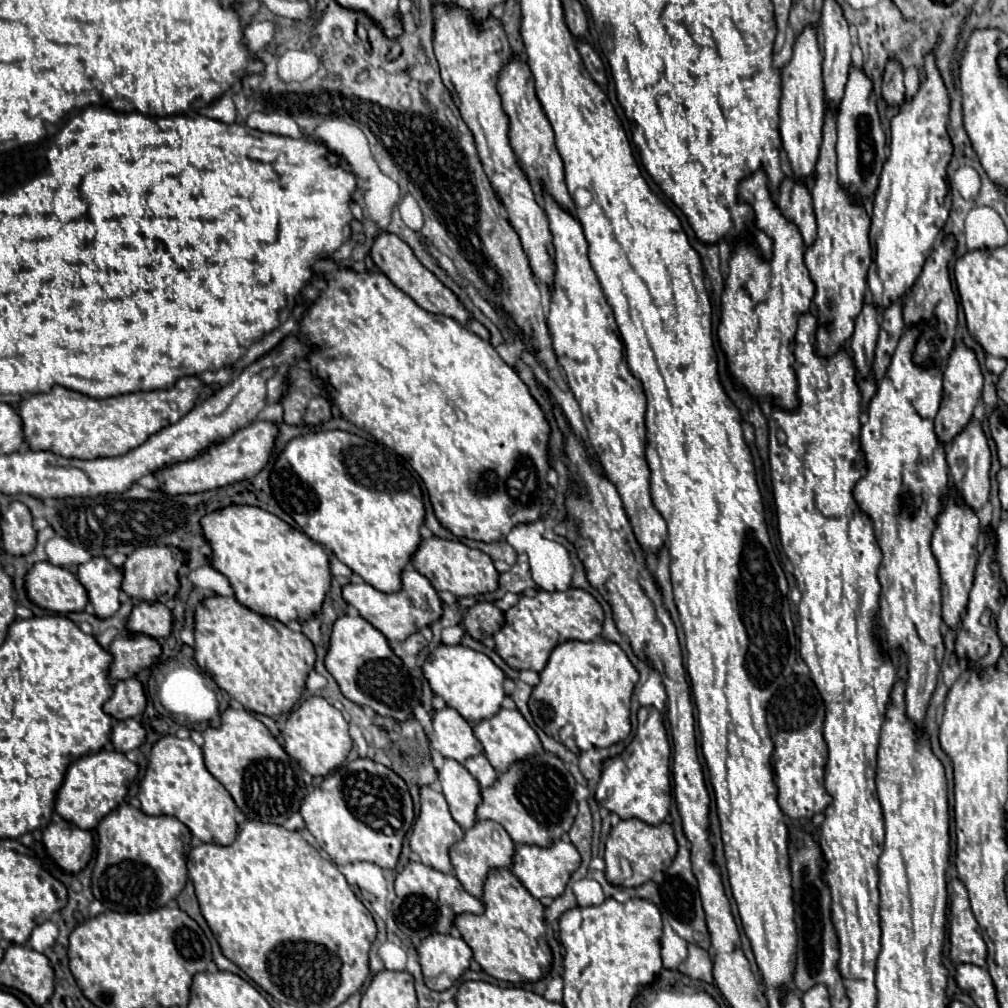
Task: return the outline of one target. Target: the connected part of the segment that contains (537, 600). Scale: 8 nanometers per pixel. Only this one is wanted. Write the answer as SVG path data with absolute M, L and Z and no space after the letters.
M570 588L566 592L538 590L536 596L520 596L520 602L506 612L506 624L492 638L496 640L498 654L510 668L542 672L550 652L558 644L566 640L590 642L600 638L602 622L604 610L590 592L580 588Z

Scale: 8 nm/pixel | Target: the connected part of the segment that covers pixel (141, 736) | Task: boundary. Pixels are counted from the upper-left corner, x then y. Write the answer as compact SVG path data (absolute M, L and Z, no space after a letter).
M126 718L126 720L118 720L114 724L112 742L114 742L116 750L126 754L126 752L138 748L144 740L146 740L146 728L138 720Z

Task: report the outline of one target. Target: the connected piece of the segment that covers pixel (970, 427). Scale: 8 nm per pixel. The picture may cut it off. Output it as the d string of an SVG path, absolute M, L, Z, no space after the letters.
M970 420L966 424L966 428L954 438L952 448L946 454L948 460L948 468L950 468L950 478L960 494L960 498L974 510L980 510L984 506L984 502L988 500L988 490L990 490L990 462L992 462L992 454L990 454L990 446L986 440L986 434L982 430L982 424L978 420Z

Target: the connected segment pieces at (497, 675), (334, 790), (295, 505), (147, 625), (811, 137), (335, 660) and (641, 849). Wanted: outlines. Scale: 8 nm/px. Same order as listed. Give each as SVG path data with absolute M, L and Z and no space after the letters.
M438 646L430 658L424 662L424 674L434 690L450 708L458 710L470 724L478 724L486 718L492 718L506 698L504 680L506 674L482 652L458 646Z
M358 758L342 764L338 772L332 772L318 788L314 788L314 792L304 798L300 814L320 848L336 864L366 860L380 868L394 870L404 836L414 824L414 802L406 782L394 770L370 758Z
M314 432L288 442L272 468L270 482L274 498L282 510L290 514L302 532L306 532L314 542L330 550L340 562L360 574L360 578L376 590L388 594L400 590L400 574L422 542L420 526L424 524L426 508L418 476L398 454L374 440L366 440L350 432Z
M138 602L128 618L128 630L142 632L152 638L166 638L172 634L172 610L160 602Z
M806 26L794 40L790 62L782 68L782 100L780 100L780 136L790 158L792 172L800 180L814 176L814 162L818 160L818 146L822 144L822 118L826 110L822 86L822 52L818 46L818 30Z
M340 616L334 622L330 636L330 650L326 656L326 670L336 678L342 694L358 706L370 706L376 714L406 722L414 718L412 704L420 702L422 686L418 680L412 680L410 670L406 668L406 686L404 686L404 664L392 652L386 636L376 630L362 616Z
M638 818L620 820L620 824L612 828L606 840L606 852L604 852L606 878L616 886L638 887L649 880L653 881L655 876L665 873L676 856L676 850L678 844L670 824L662 822L658 826L650 826Z

